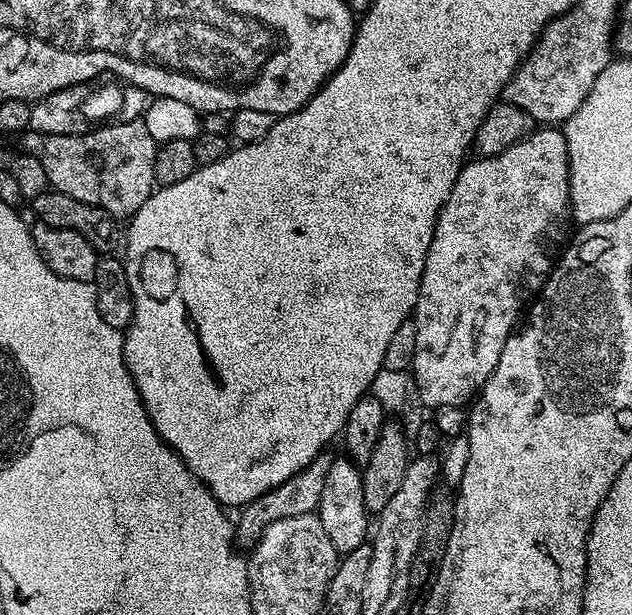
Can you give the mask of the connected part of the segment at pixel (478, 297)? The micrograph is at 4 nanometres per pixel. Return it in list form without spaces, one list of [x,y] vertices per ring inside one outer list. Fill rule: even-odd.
[[[536,127],[530,136],[517,141],[516,144],[509,146],[504,152],[499,152],[496,156],[479,156],[474,159],[468,159],[464,163],[463,168],[457,174],[457,182],[453,182],[453,188],[449,190],[447,201],[444,202],[443,209],[439,212],[433,230],[433,242],[429,242],[429,254],[425,258],[425,270],[421,274],[419,297],[415,303],[413,319],[417,326],[417,350],[410,371],[413,373],[416,388],[419,391],[420,405],[424,409],[427,407],[431,410],[438,410],[443,407],[466,405],[466,400],[471,395],[472,399],[482,389],[483,383],[494,374],[497,362],[501,358],[501,350],[506,346],[509,337],[513,335],[513,329],[516,327],[515,319],[518,318],[519,311],[521,311],[521,316],[528,301],[547,283],[547,277],[551,275],[552,267],[556,263],[561,249],[568,243],[569,233],[573,228],[569,182],[567,181],[569,178],[567,143],[558,127]]]

